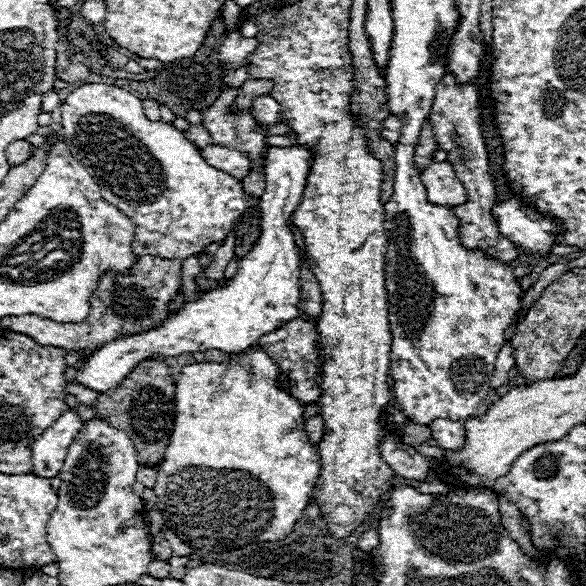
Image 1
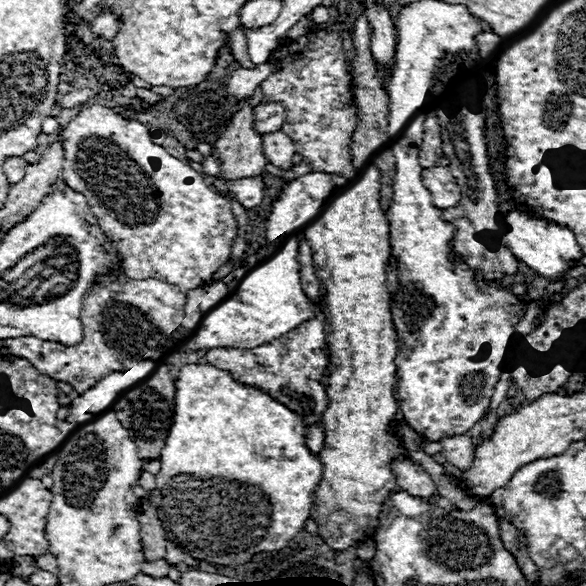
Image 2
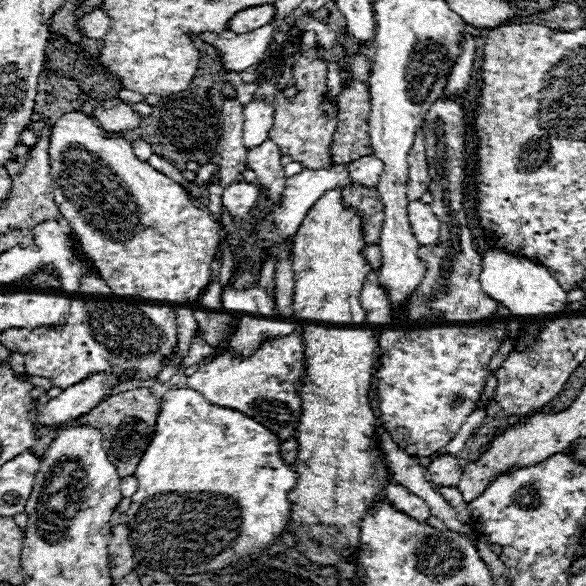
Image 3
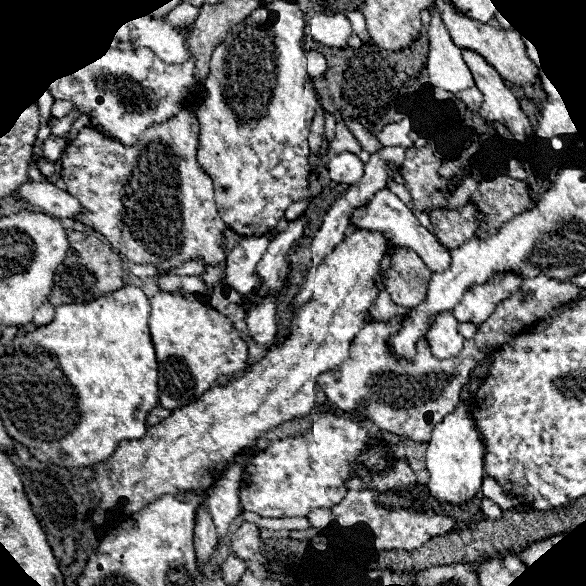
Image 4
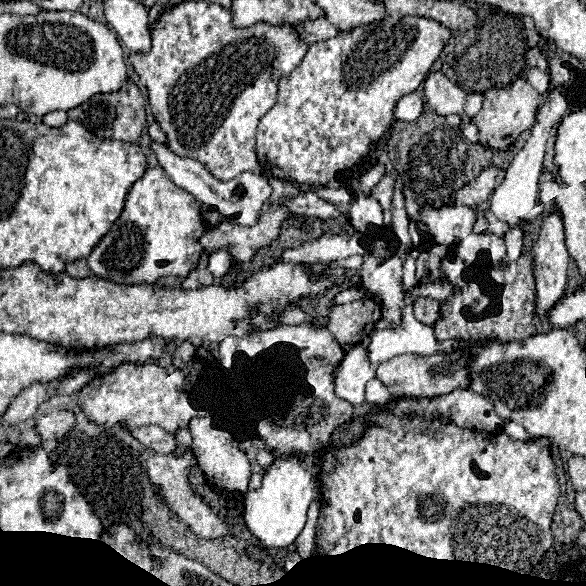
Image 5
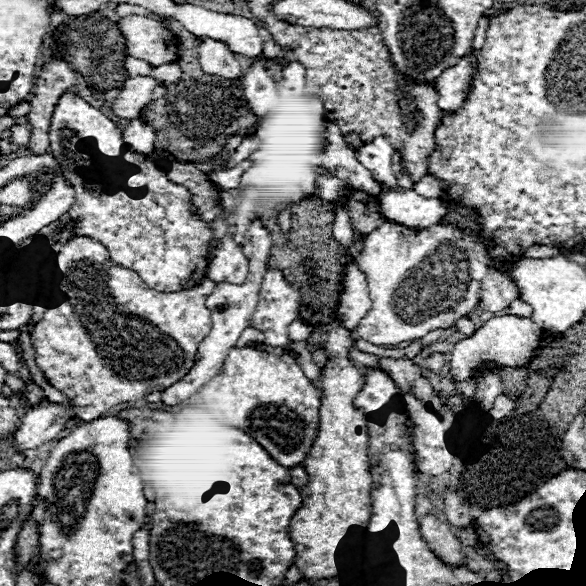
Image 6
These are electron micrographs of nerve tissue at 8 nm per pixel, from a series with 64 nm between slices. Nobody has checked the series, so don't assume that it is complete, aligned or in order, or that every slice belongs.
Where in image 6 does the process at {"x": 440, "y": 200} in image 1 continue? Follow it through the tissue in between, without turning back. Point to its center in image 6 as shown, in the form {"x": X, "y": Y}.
{"x": 410, "y": 209}

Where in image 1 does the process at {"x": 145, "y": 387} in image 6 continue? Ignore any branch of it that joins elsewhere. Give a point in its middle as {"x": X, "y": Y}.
{"x": 125, "y": 305}

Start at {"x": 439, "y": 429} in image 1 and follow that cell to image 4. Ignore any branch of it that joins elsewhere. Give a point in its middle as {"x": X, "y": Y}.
{"x": 244, "y": 545}

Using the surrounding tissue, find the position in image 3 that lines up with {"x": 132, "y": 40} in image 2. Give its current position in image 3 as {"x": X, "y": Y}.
{"x": 112, "y": 49}

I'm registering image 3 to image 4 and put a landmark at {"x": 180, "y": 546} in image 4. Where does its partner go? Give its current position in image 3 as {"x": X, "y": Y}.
{"x": 415, "y": 537}

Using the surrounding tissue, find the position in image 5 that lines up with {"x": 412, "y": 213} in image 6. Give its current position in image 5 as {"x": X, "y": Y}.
{"x": 351, "y": 373}

